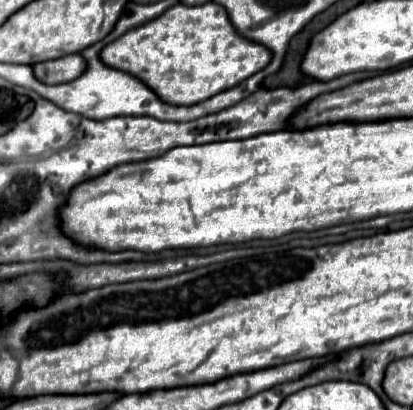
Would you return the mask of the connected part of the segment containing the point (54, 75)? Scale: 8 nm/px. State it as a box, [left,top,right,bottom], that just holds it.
[31,54,85,84]

